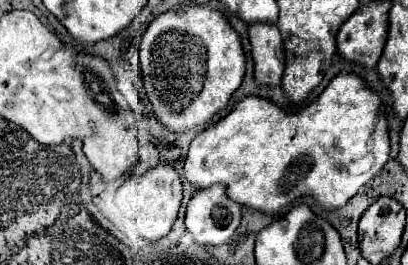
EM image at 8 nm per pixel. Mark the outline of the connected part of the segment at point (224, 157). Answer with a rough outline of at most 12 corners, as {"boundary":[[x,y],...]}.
{"boundary":[[336,75],[288,115],[244,97],[184,179],[254,211],[346,205],[388,161],[388,121]]}

